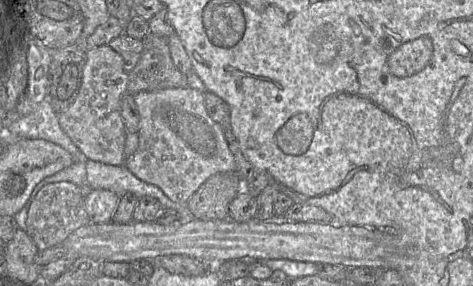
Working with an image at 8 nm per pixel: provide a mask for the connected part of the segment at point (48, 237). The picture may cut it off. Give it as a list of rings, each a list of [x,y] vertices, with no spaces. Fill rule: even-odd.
[[[67,181],[49,183],[42,187],[29,205],[25,231],[39,251],[62,243],[72,232],[86,225],[89,217],[85,211],[83,188]]]

